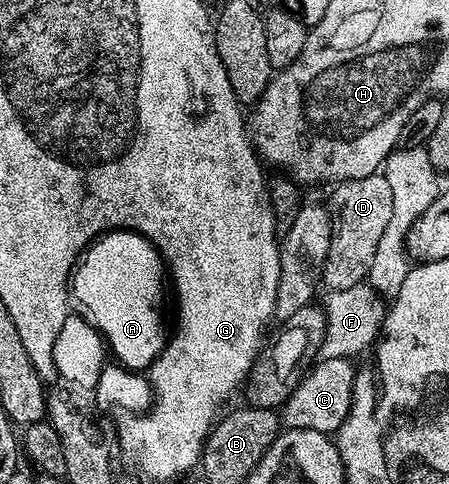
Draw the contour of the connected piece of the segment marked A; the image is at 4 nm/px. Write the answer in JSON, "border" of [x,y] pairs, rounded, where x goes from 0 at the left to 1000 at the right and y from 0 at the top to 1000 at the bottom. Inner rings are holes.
{"border":[[[247,477],[223,488],[187,521],[169,548],[158,583],[163,616],[178,622],[196,643],[194,653],[229,696],[243,723],[258,733],[256,744],[290,764],[321,767],[336,758],[372,709],[365,692],[361,630],[365,626],[365,585],[370,593],[370,552],[330,494],[296,477]]]}

